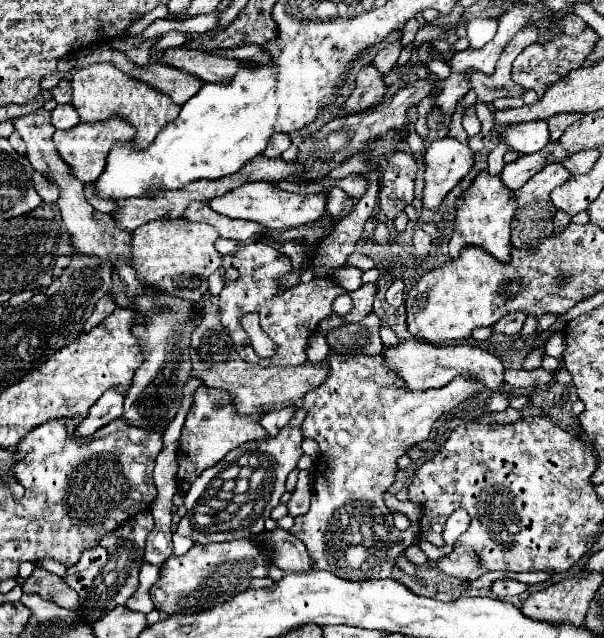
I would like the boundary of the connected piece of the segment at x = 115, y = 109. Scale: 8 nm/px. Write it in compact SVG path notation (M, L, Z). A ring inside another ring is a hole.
M112 63L86 65L84 69L80 69L74 75L74 79L70 83L72 83L72 91L74 91L72 105L76 107L82 121L104 121L112 113L124 115L138 129L138 135L134 137L134 141L142 149L146 149L146 145L150 145L150 141L158 135L162 125L166 125L168 121L174 121L178 117L180 107L170 99L170 95L158 91L156 87L152 87L140 79L130 77L128 73L120 71Z

